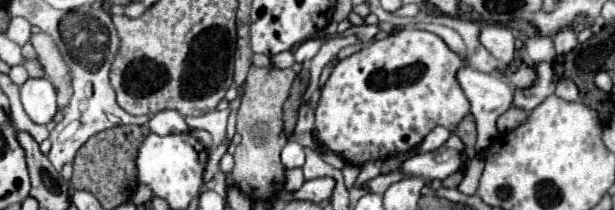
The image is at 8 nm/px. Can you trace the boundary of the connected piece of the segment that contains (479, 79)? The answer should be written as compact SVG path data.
M463 67L457 73L457 81L461 89L465 91L469 103L471 103L471 113L477 123L477 153L483 149L489 149L493 141L497 141L501 136L497 130L497 119L513 105L513 93L515 89L507 83L503 73L481 73L481 71L471 71L471 67Z

